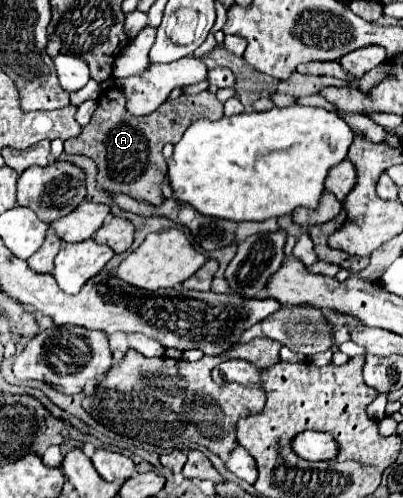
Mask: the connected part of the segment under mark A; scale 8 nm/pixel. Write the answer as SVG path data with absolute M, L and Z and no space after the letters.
M115 87L107 89L101 93L99 97L99 105L89 121L87 127L83 127L81 135L75 139L67 139L65 141L65 153L67 155L87 155L89 159L93 159L97 163L97 185L105 191L113 191L113 193L125 193L137 201L145 201L149 205L159 205L163 203L163 195L161 195L161 183L167 175L167 163L163 159L161 149L171 143L175 145L181 135L185 133L185 129L197 121L197 119L221 119L223 117L223 103L209 91L197 93L197 95L181 95L177 99L167 99L155 113L145 115L145 117L135 117L125 109L125 99L123 93L117 91Z

